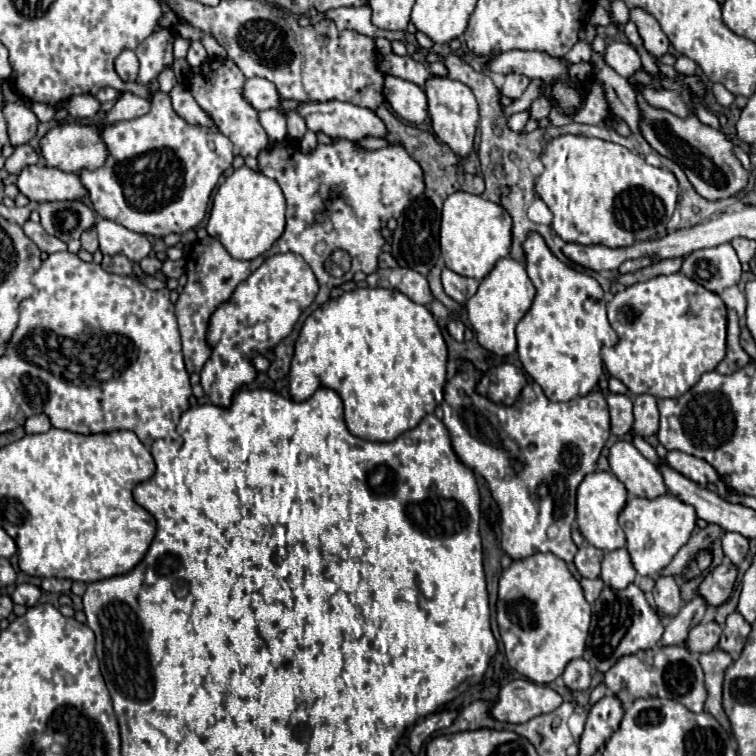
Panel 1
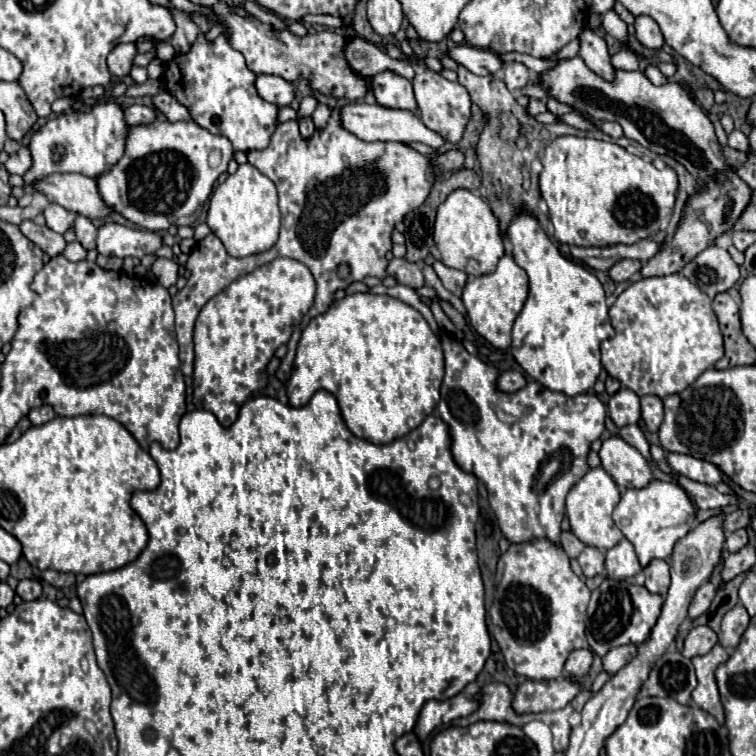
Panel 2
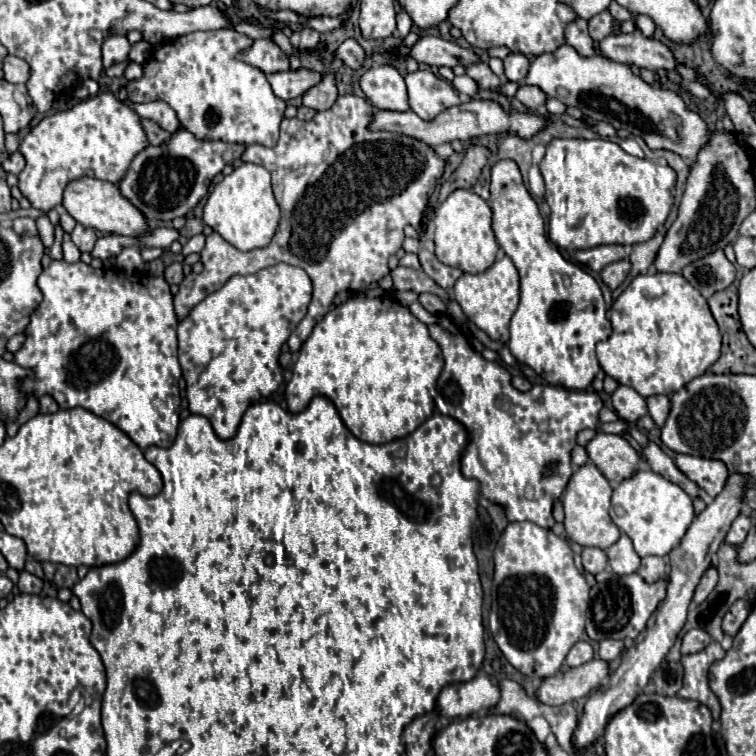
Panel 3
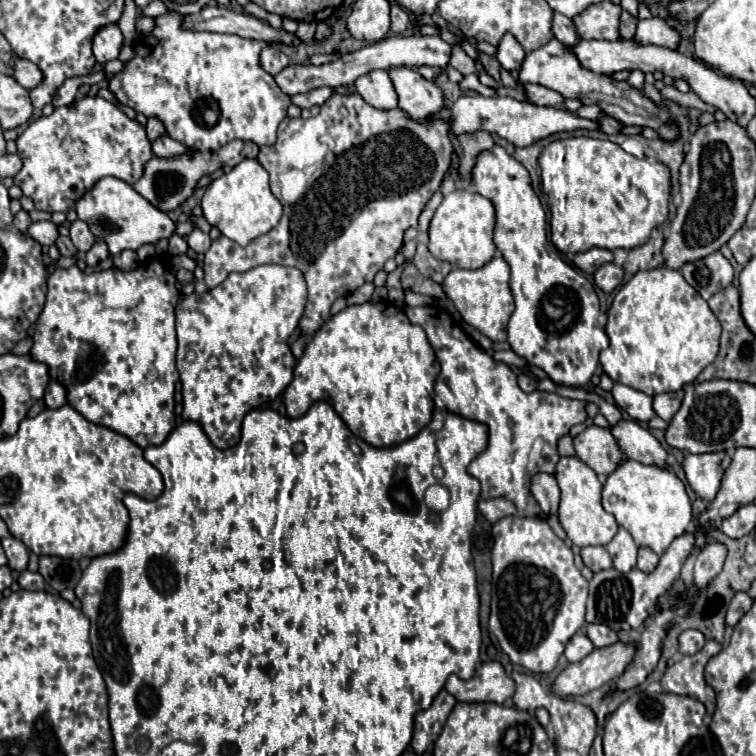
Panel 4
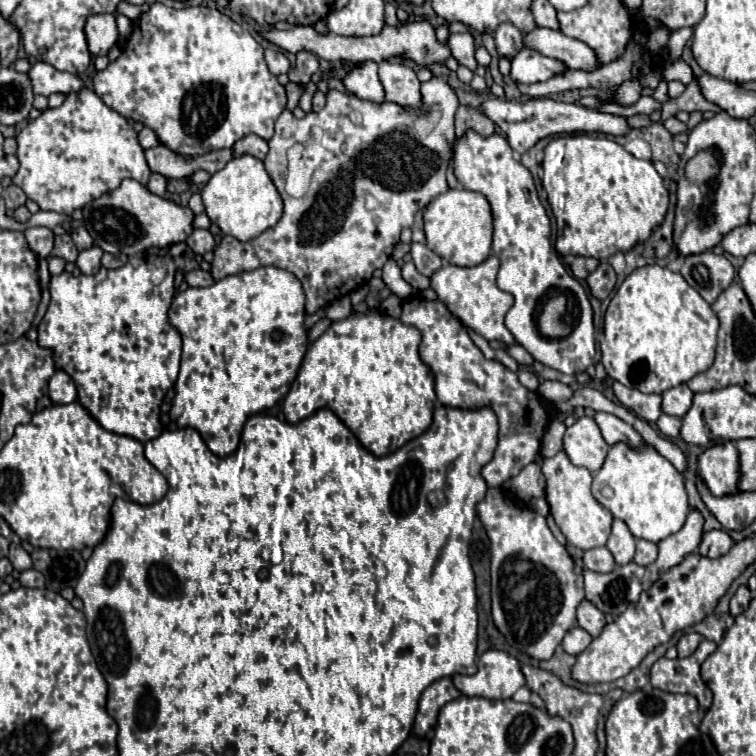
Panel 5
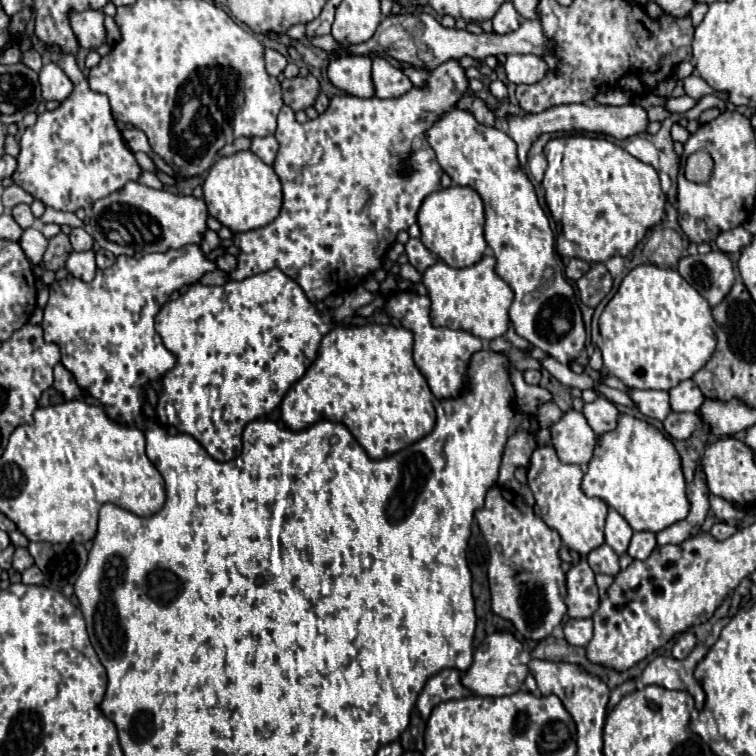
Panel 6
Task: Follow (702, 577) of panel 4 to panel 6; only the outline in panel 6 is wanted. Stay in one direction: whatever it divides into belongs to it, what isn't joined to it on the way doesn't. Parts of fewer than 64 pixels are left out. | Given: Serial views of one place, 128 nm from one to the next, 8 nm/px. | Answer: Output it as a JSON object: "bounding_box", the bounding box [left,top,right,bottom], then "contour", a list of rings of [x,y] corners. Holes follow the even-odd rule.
{"bounding_box":[710,522,736,540],"contour":[[[716,522],[710,530],[710,534],[716,538],[716,540],[726,540],[730,538],[732,534],[736,534],[736,524],[730,524],[730,522]]]}

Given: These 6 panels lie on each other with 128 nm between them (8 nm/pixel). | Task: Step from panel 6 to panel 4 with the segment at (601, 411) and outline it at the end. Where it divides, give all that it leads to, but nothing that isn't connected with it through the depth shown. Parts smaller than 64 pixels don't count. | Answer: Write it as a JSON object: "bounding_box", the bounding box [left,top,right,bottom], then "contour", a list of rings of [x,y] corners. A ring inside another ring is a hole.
{"bounding_box":[610,420,666,468],"contour":[[[620,420],[616,426],[610,426],[612,436],[618,442],[618,448],[624,452],[626,458],[638,460],[642,464],[656,464],[666,468],[666,450],[660,442],[638,422],[634,420]]]}

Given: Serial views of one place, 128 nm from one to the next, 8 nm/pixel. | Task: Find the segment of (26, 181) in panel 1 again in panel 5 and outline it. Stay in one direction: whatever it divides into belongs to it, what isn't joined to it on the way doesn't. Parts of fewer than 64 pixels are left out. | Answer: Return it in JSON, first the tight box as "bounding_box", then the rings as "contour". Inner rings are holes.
{"bounding_box":[84,180,194,254],"contour":[[[124,180],[116,190],[106,192],[98,200],[84,208],[84,224],[94,244],[110,254],[138,254],[152,246],[168,248],[184,242],[192,234],[194,212],[188,206],[180,206],[172,200],[148,192],[148,188],[136,180]]]}

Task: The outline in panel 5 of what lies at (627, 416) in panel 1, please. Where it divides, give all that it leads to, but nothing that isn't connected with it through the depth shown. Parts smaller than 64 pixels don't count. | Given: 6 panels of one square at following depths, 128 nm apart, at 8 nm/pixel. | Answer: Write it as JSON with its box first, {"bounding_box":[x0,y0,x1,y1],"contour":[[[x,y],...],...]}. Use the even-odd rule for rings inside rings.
{"bounding_box":[612,382,662,422],"contour":[[[620,382],[612,384],[616,398],[622,406],[626,406],[630,412],[634,412],[638,418],[646,422],[656,422],[662,414],[662,400],[660,394],[644,394],[636,388],[628,388]]]}

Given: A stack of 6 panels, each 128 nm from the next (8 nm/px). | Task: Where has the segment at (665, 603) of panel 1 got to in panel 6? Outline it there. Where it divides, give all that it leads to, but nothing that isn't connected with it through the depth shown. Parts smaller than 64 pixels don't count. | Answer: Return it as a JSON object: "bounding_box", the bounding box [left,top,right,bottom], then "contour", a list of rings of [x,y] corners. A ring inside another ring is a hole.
{"bounding_box":[628,532,656,560],"contour":[[[634,532],[630,546],[628,546],[628,554],[636,560],[646,560],[654,548],[656,548],[654,532]]]}

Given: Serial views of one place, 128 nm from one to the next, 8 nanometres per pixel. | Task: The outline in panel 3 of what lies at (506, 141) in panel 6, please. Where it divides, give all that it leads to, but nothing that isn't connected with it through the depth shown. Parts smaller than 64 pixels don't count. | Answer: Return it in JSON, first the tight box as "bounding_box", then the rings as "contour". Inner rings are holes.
{"bounding_box":[490,160,612,390],"contour":[[[496,160],[492,164],[490,202],[494,212],[494,218],[492,218],[494,236],[520,274],[520,304],[510,322],[510,340],[508,340],[510,352],[516,356],[518,362],[530,366],[548,384],[564,386],[568,390],[586,390],[600,370],[600,364],[596,358],[596,344],[606,340],[612,334],[612,326],[606,318],[606,304],[604,304],[598,282],[580,266],[564,260],[558,248],[546,238],[544,220],[540,216],[538,204],[526,190],[522,182],[522,174],[514,160]],[[566,276],[568,276],[568,282],[564,280]],[[564,302],[568,304],[568,308],[562,306]]]}

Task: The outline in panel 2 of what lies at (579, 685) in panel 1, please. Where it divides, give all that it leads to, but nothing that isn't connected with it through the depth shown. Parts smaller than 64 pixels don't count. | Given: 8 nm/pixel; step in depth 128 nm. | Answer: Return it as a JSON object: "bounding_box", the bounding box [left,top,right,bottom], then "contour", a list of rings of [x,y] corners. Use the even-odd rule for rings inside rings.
{"bounding_box":[566,650,592,678],"contour":[[[572,650],[568,660],[566,660],[566,672],[574,678],[582,678],[588,670],[590,670],[590,664],[592,664],[592,650]]]}

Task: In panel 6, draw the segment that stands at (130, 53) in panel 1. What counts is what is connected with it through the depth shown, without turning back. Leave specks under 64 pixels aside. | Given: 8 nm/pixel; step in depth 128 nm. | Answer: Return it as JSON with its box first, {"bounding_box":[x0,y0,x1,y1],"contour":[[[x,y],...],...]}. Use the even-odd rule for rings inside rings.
{"bounding_box":[68,10,106,50],"contour":[[[84,10],[84,12],[70,12],[68,20],[72,24],[72,32],[82,48],[94,50],[104,44],[106,30],[104,30],[104,14],[98,10]]]}

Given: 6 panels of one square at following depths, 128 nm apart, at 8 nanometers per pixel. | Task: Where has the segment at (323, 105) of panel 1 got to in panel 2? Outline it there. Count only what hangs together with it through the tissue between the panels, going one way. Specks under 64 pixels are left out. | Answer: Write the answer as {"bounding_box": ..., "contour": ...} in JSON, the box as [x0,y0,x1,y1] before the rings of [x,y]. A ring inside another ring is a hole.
{"bounding_box":[342,104,446,148],"contour":[[[346,104],[342,106],[342,124],[346,130],[350,130],[352,134],[356,134],[360,140],[366,142],[374,142],[374,140],[396,140],[396,142],[422,142],[428,144],[432,148],[442,148],[446,144],[446,140],[438,134],[432,132],[430,128],[426,128],[420,120],[418,114],[414,112],[406,112],[406,110],[390,110],[378,104]]]}

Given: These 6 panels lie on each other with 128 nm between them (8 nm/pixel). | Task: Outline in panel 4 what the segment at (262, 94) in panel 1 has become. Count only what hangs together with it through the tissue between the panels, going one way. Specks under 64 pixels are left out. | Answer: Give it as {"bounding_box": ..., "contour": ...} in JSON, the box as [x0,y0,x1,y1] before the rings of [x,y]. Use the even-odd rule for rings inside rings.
{"bounding_box":[276,36,452,96],"contour":[[[390,36],[384,38],[376,44],[368,44],[362,50],[350,52],[350,54],[342,54],[338,60],[322,64],[322,66],[286,66],[280,74],[276,74],[276,84],[280,86],[282,92],[286,92],[288,96],[294,96],[298,92],[310,92],[314,88],[320,86],[330,86],[330,88],[340,88],[340,86],[348,86],[354,84],[354,80],[362,74],[368,74],[370,70],[376,68],[396,68],[396,66],[448,66],[450,60],[450,50],[452,46],[448,42],[444,42],[440,36]]]}

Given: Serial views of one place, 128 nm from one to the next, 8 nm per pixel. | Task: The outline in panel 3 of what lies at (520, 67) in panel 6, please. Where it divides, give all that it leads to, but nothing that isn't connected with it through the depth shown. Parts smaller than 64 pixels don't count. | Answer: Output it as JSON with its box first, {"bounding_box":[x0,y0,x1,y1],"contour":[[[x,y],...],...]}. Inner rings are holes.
{"bounding_box":[524,44,708,162],"contour":[[[568,44],[556,48],[556,52],[538,54],[530,62],[524,82],[542,88],[550,98],[558,98],[566,106],[580,108],[588,118],[610,122],[616,130],[628,130],[632,136],[644,138],[652,150],[670,150],[694,162],[698,150],[708,142],[704,120],[688,110],[676,92],[650,86],[640,76],[634,76],[628,66],[614,64],[598,54],[580,56]]]}

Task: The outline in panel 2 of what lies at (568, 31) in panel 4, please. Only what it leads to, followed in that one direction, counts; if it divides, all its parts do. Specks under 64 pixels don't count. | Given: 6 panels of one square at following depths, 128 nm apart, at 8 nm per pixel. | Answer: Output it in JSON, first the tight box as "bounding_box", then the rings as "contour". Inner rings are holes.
{"bounding_box":[578,28,614,80],"contour":[[[584,28],[578,36],[580,40],[580,52],[578,56],[584,60],[584,64],[600,74],[602,78],[606,80],[612,80],[614,78],[614,68],[612,68],[612,62],[610,62],[610,54],[608,54],[608,48],[606,48],[606,42],[596,36],[592,30]]]}

